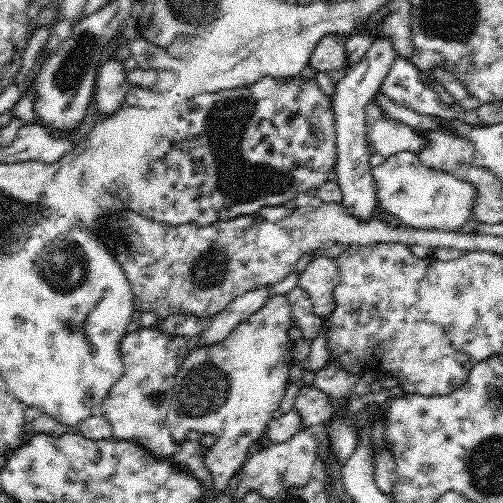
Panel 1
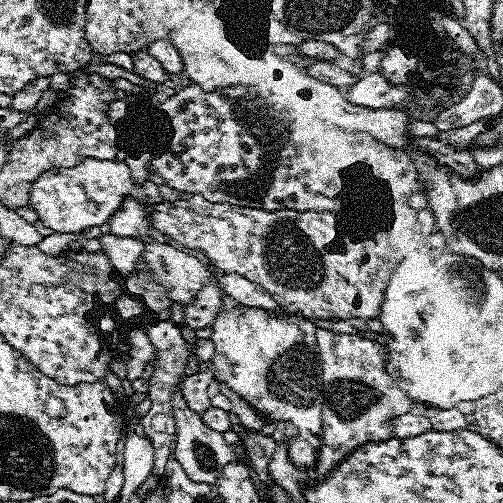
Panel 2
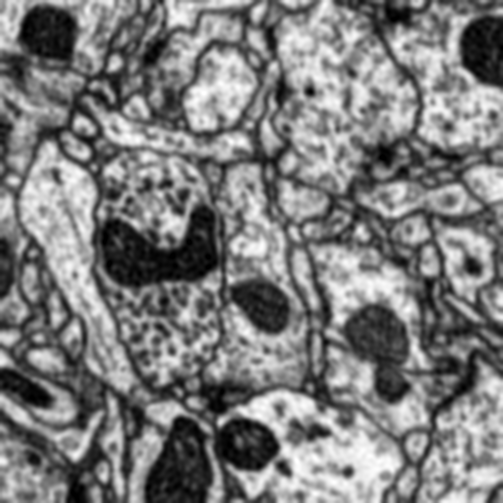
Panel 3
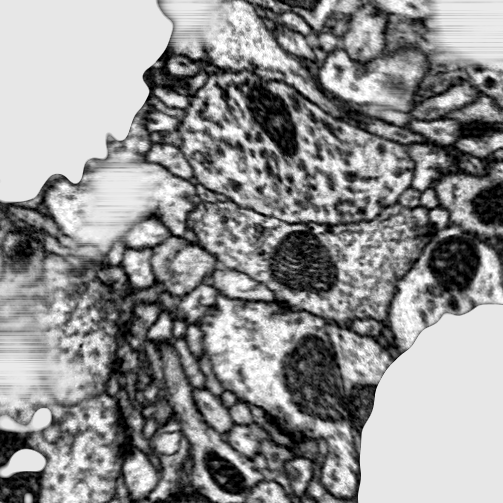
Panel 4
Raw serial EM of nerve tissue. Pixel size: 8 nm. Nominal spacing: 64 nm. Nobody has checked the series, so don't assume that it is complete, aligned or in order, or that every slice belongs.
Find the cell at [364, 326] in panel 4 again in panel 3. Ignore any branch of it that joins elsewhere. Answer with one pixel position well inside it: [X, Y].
[317, 351]

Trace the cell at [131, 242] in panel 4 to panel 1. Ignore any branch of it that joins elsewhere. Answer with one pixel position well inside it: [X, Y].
[363, 81]

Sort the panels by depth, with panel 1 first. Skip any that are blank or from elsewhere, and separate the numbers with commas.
1, 3, 2, 4

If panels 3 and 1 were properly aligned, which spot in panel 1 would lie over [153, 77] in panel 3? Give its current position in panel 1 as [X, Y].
[421, 124]

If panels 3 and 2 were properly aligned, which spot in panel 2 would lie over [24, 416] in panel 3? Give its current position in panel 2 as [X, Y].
[467, 51]

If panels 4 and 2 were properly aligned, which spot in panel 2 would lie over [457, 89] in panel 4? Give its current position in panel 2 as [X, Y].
[482, 95]

